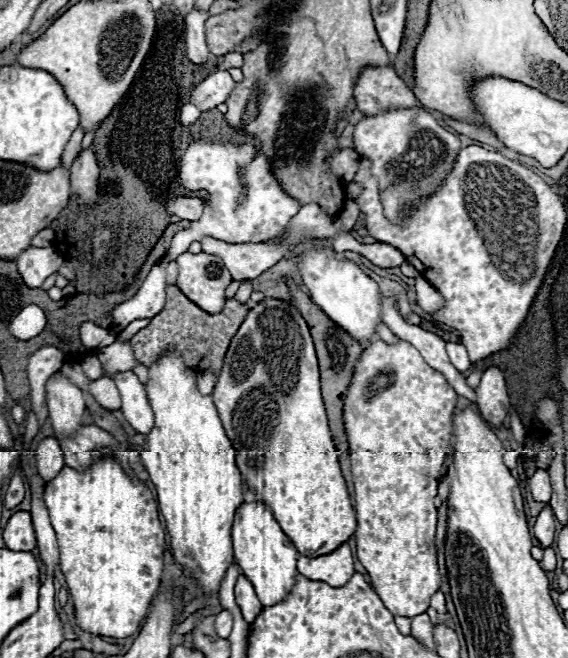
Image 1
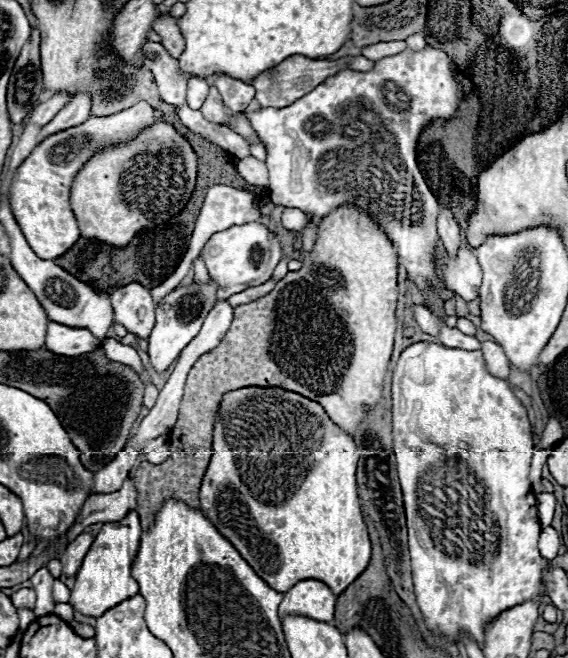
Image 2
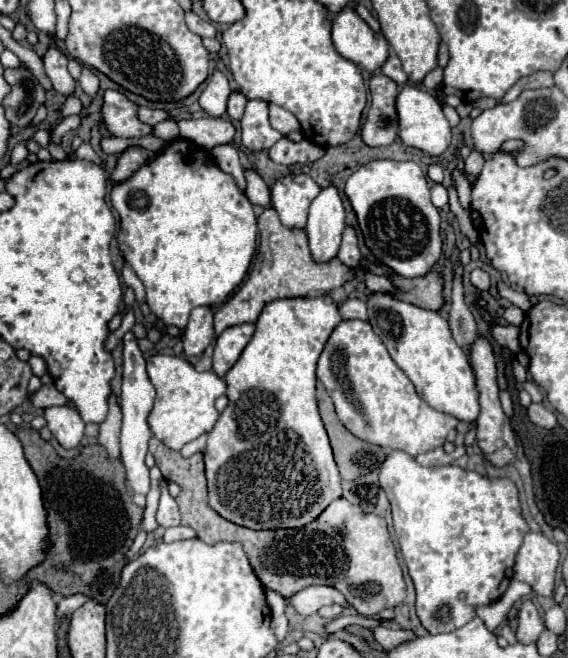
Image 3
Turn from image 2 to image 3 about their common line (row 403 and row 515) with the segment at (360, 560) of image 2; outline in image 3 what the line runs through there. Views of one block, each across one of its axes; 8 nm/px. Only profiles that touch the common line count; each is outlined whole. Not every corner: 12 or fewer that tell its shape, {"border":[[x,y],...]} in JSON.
{"border":[[272,300],[224,376],[210,506],[300,528],[342,496],[316,406],[340,320]]}

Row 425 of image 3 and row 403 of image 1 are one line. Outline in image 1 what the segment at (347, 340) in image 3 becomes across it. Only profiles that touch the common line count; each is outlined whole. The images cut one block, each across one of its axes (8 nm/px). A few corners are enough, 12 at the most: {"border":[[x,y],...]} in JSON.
{"border":[[370,340],[344,398],[356,554],[392,614],[430,542],[458,394]]}

